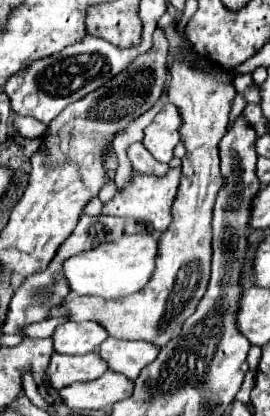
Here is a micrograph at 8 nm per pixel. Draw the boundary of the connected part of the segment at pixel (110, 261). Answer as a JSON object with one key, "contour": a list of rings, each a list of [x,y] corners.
{"contour":[[[124,234],[116,242],[96,246],[68,258],[62,266],[70,292],[76,296],[100,296],[100,298],[124,298],[146,286],[154,272],[154,260],[158,254],[158,234]]]}

